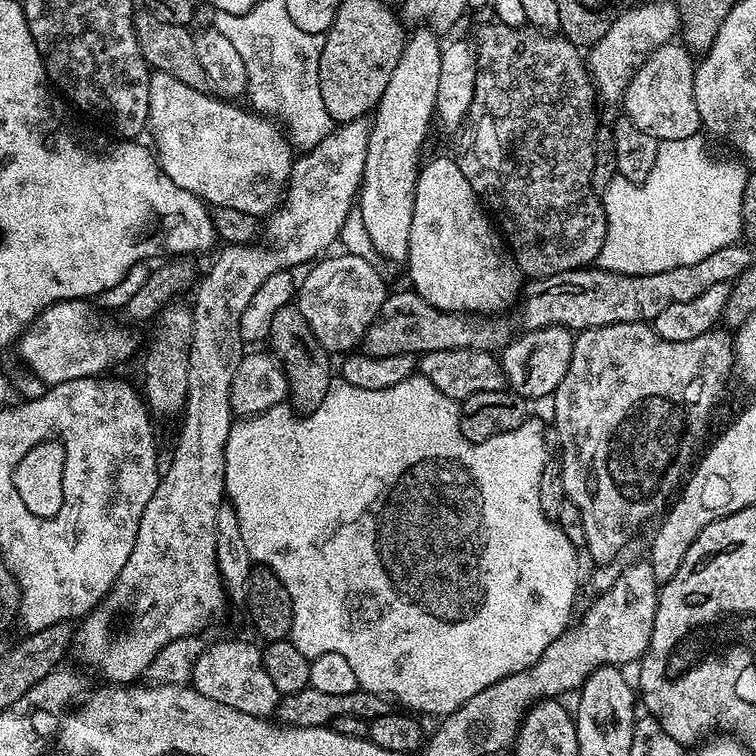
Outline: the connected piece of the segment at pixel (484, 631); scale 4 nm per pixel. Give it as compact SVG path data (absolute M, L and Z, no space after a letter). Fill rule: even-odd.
M414 374L410 378L398 382L398 386L386 386L386 390L362 390L358 386L350 386L345 380L337 379L330 386L330 390L326 390L326 398L322 398L322 402L314 411L307 414L297 414L291 403L285 402L274 406L270 410L261 412L258 416L241 419L238 424L238 436L239 432L240 445L237 448L235 439L229 438L224 443L224 495L231 501L230 506L236 511L238 527L242 529L242 538L246 542L246 550L250 550L252 561L257 565L269 568L286 586L286 590L292 599L293 618L290 639L294 646L309 661L318 658L322 654L342 654L342 658L346 658L346 662L350 662L351 668L354 669L354 678L358 678L360 688L363 691L374 692L379 696L391 698L393 701L395 701L394 699L400 700L399 707L407 710L409 713L421 714L420 712L425 712L428 716L443 718L454 710L458 710L458 706L470 702L470 698L474 698L474 694L486 690L488 686L494 686L494 682L498 682L515 672L532 668L534 662L538 662L538 658L542 658L546 646L550 646L550 642L554 642L561 634L569 631L570 620L568 624L568 618L571 616L572 606L576 602L576 591L580 588L580 560L576 557L579 556L578 549L572 545L570 538L566 538L566 534L562 534L560 525L555 520L548 520L546 518L546 514L542 510L542 502L538 502L538 490L540 489L542 478L546 474L544 463L548 460L548 448L542 441L516 440L520 438L497 438L487 440L481 444L470 442L464 437L460 429L460 404L455 400L446 398L446 394L442 394L442 390L438 390L438 386L434 386L434 382L430 382L425 376L419 374ZM391 536L396 536L396 556L400 559L400 572L395 572L394 569L388 568L380 576L380 559L384 556L384 543ZM312 600L321 600L324 604L336 603L336 605L333 606L332 613L320 612L319 606L312 604Z

